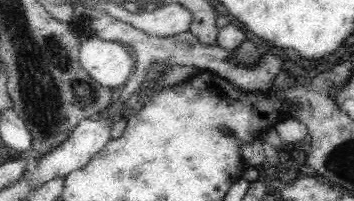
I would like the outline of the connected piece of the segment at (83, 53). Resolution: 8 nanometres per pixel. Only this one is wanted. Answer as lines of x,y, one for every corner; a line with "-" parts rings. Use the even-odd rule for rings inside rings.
93,34
79,36
80,64
85,72
99,82
103,87
110,87
118,92
129,79
135,68
133,59
129,55
129,47
121,42
105,41

